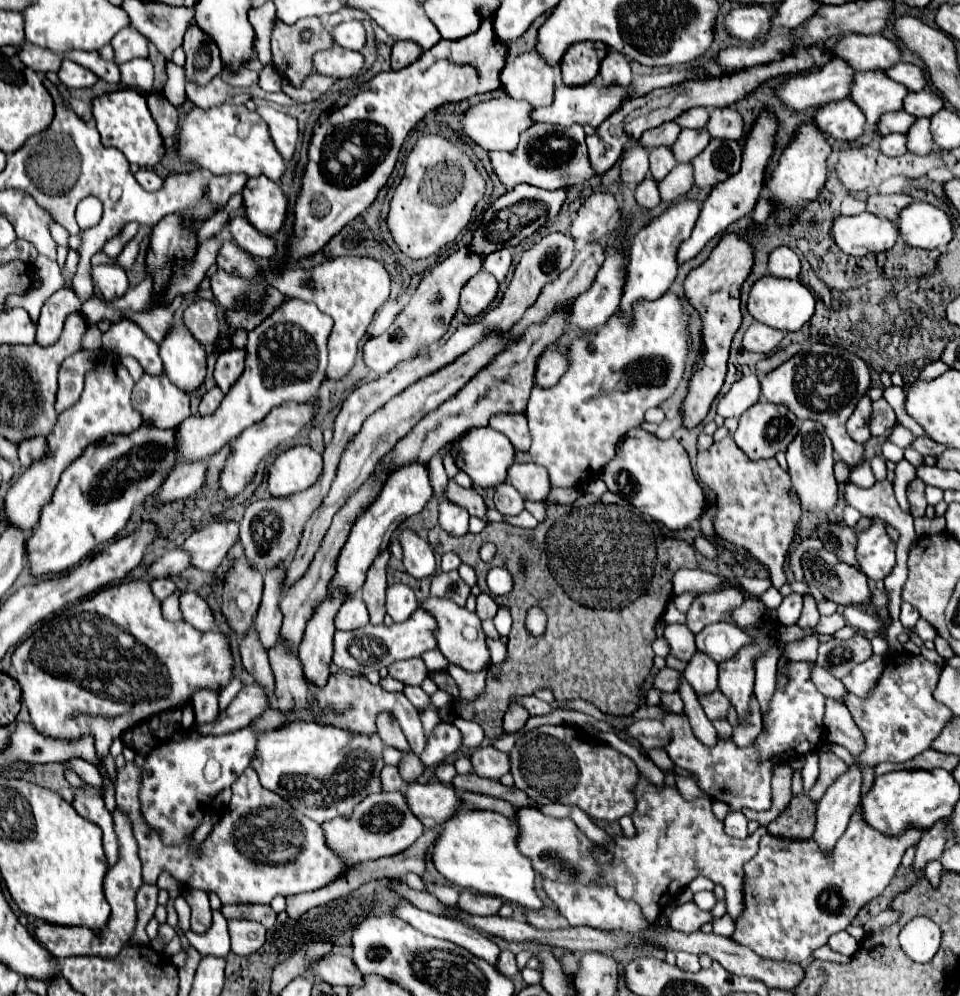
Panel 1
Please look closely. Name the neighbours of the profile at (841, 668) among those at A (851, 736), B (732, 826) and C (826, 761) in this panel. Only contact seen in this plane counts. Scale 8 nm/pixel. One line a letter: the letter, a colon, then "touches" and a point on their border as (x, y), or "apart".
A: apart
B: apart
C: apart

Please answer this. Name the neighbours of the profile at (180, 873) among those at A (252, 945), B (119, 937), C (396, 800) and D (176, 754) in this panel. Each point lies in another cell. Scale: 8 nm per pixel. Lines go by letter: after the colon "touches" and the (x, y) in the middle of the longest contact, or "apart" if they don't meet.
A: apart
B: touches (135, 839)
C: touches (332, 848)
D: touches (146, 823)

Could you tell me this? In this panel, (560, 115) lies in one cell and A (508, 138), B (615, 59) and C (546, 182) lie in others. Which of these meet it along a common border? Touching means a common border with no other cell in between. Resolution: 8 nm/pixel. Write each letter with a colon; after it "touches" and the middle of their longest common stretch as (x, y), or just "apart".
A: touches (530, 117)
B: touches (615, 86)
C: touches (558, 124)

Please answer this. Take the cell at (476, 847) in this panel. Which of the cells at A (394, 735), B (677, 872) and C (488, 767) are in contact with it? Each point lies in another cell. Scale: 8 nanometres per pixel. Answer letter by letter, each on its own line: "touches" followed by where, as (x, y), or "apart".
A: apart
B: touches (521, 851)
C: apart

